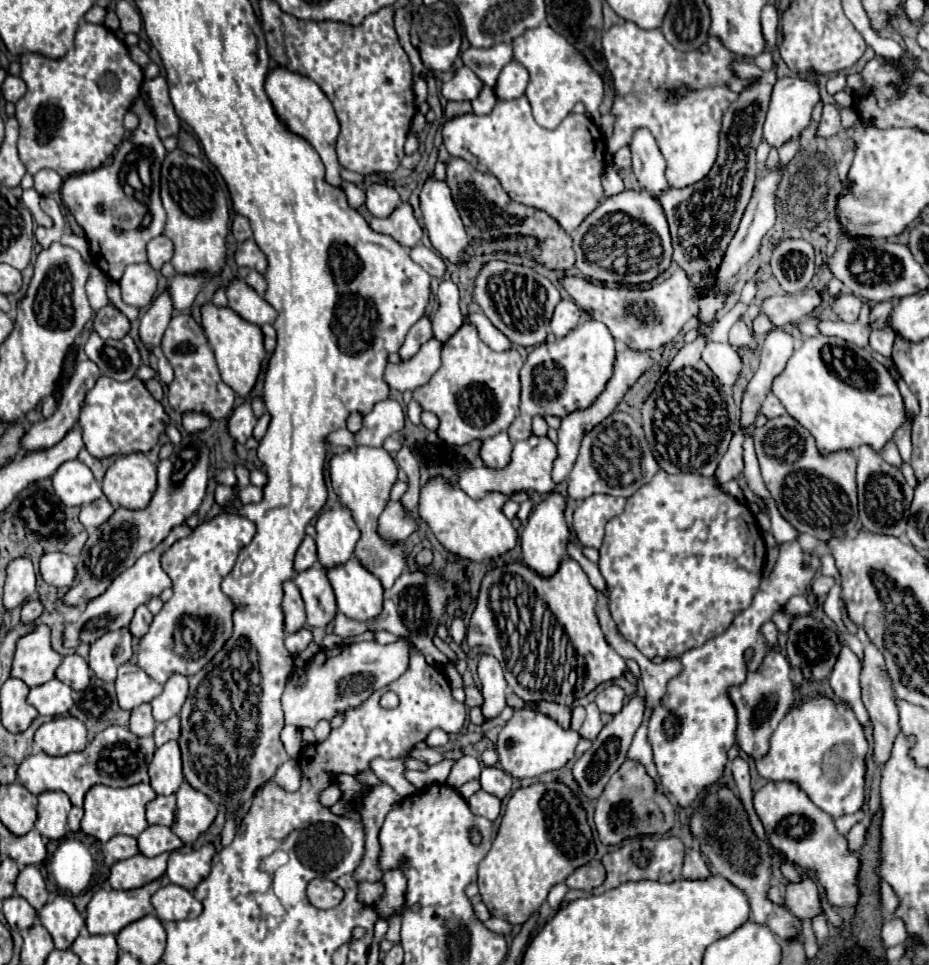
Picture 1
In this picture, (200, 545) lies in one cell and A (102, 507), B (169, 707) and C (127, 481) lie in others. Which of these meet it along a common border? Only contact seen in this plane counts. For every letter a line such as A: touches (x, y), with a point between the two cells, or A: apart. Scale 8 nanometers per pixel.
A: apart
B: touches (176, 673)
C: apart

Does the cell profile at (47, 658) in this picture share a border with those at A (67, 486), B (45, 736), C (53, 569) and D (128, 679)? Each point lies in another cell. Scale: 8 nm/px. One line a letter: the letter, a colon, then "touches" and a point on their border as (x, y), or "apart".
A: apart
B: apart
C: apart
D: apart

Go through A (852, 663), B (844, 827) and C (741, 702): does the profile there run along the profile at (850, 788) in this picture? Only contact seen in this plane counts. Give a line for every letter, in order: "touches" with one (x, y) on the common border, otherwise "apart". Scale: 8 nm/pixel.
A: touches (853, 713)
B: touches (847, 814)
C: touches (771, 736)

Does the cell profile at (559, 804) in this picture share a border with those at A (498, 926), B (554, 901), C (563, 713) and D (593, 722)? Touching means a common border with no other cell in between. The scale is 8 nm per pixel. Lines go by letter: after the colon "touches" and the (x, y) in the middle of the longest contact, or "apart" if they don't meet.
A: touches (504, 919)
B: touches (550, 889)
C: apart
D: apart

